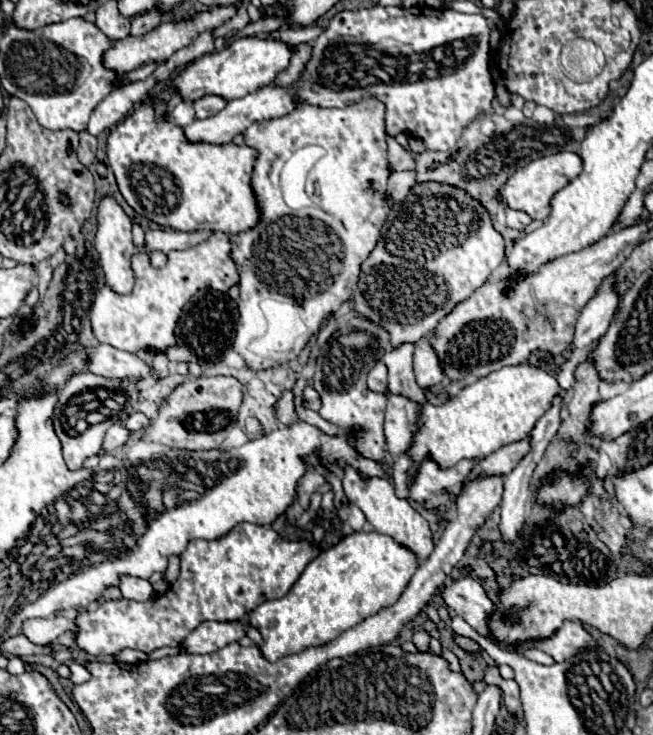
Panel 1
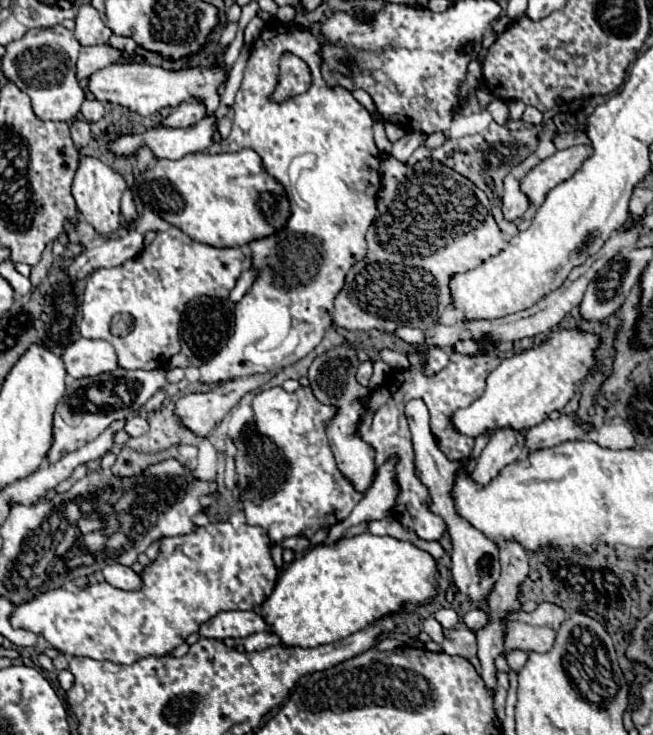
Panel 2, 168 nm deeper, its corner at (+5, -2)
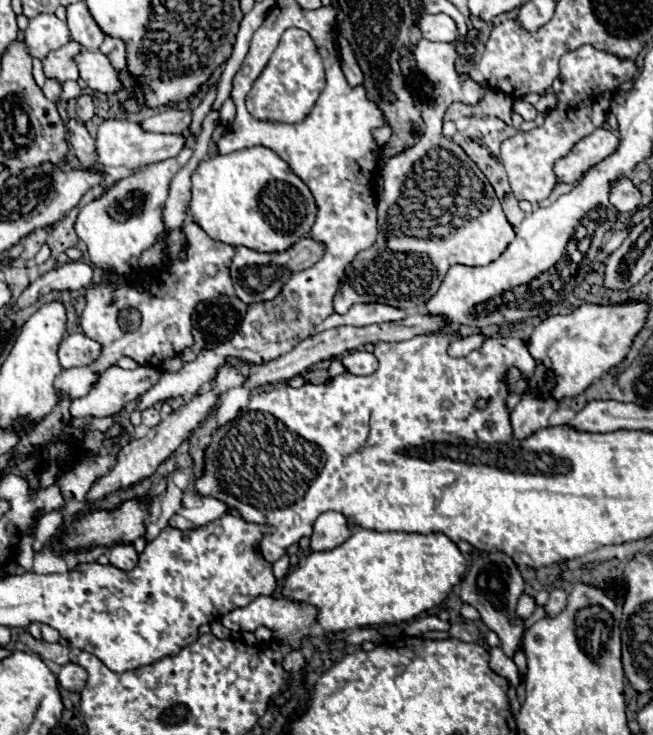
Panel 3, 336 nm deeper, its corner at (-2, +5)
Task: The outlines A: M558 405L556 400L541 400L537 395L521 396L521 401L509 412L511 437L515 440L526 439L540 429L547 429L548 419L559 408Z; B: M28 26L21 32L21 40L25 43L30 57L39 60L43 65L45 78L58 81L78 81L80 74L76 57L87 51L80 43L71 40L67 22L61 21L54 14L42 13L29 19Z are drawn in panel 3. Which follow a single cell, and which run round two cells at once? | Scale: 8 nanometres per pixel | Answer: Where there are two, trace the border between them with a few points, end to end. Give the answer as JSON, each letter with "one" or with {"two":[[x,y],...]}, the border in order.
{"A":"one","B":{"two":[[70,39],[67,43],[51,51],[40,61]]}}

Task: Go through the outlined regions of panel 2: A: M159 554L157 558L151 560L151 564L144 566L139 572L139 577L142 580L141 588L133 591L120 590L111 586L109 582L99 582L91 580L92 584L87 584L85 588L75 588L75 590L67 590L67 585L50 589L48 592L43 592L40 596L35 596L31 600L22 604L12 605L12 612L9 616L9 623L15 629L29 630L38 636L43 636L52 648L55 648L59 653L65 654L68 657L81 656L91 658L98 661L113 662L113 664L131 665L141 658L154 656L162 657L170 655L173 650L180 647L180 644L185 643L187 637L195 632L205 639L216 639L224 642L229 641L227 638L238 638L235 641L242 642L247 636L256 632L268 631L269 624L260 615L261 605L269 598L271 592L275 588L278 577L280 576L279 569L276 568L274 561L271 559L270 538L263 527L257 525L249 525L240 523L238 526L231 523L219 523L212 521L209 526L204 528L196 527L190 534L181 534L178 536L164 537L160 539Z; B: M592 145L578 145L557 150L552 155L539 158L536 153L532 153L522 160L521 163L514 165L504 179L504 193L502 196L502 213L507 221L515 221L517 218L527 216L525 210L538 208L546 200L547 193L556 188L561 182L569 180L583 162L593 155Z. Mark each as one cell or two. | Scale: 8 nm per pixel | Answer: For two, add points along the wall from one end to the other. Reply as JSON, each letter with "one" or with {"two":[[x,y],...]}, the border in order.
{"A":{"two":[[258,612],[252,609],[219,611],[205,620],[196,629],[197,631]]},"B":{"two":[[541,158],[521,179],[521,190],[527,196],[532,206]]}}

